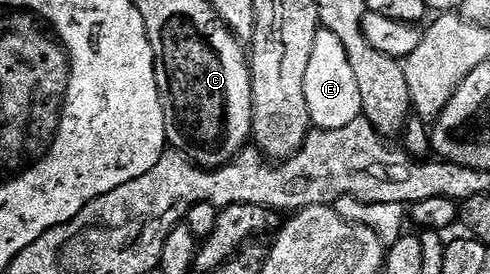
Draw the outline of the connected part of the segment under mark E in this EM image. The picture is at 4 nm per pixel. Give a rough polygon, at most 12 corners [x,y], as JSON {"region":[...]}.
{"region":[[320,28],[307,62],[310,122],[338,129],[362,116],[339,35]]}

